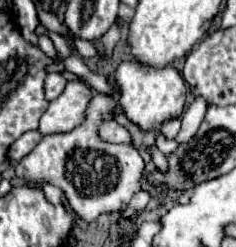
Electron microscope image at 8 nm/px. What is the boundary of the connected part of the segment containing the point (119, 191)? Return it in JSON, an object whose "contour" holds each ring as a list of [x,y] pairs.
{"contour":[[[94,93],[88,107],[84,121],[68,131],[56,135],[44,135],[42,141],[16,165],[16,177],[24,179],[30,185],[56,185],[64,191],[64,197],[70,209],[78,215],[78,219],[92,223],[100,213],[124,211],[140,191],[144,179],[144,161],[138,155],[138,149],[132,145],[112,145],[98,137],[98,125],[104,119],[114,117],[116,99]]]}

